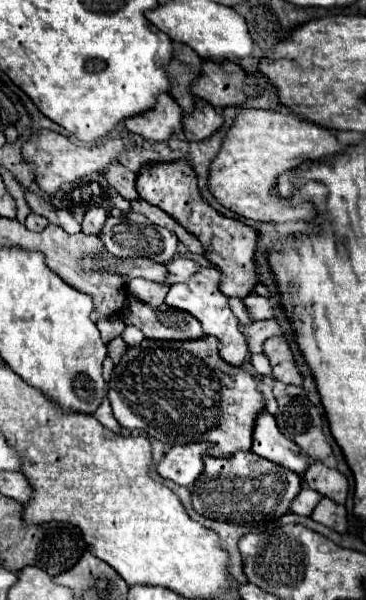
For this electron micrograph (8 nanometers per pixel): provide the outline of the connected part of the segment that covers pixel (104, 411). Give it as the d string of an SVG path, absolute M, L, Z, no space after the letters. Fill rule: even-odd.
M103 398L99 410L95 412L95 418L109 430L113 432L119 432L119 422L115 422L115 416L111 414L111 402L107 402L107 398Z

